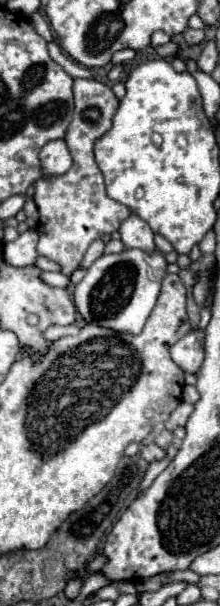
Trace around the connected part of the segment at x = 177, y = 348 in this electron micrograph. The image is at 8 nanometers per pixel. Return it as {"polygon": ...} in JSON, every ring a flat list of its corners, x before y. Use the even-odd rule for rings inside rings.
{"polygon":[[190,330,184,338,180,338,170,348,170,356,186,374,198,374,202,360,204,360,204,346,202,344,204,344,204,332]]}

